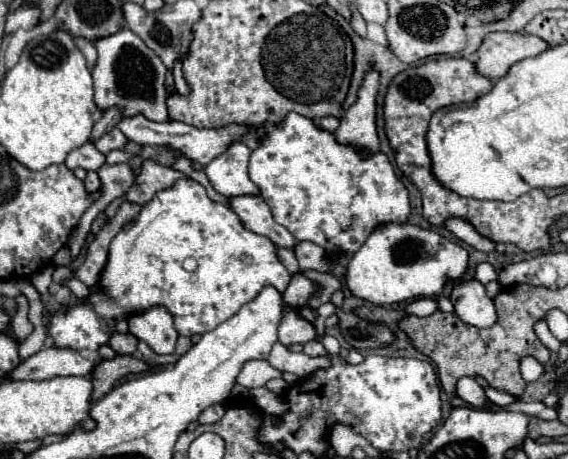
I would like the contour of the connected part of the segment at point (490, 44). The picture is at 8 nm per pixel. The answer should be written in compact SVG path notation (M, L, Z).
M489 33L485 35L481 47L477 49L475 53L475 69L477 73L485 75L485 77L491 77L491 79L499 79L507 73L509 65L525 59L525 57L535 57L539 53L543 53L547 49L547 43L541 41L539 37L533 37L533 35L525 35L525 33Z

